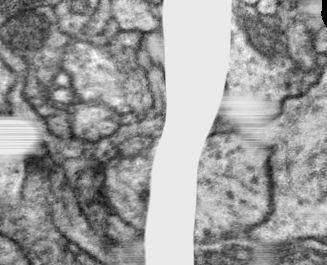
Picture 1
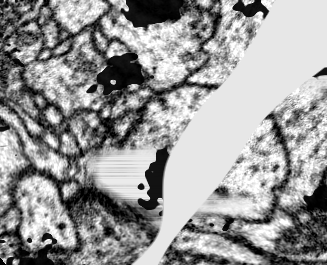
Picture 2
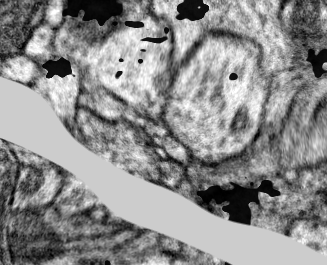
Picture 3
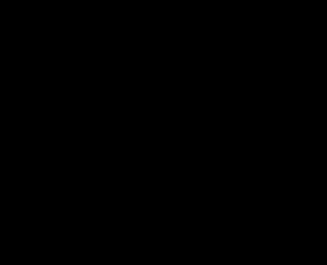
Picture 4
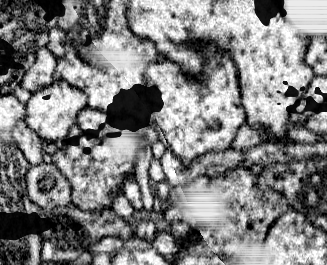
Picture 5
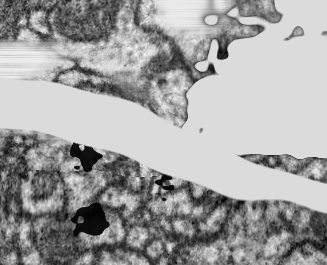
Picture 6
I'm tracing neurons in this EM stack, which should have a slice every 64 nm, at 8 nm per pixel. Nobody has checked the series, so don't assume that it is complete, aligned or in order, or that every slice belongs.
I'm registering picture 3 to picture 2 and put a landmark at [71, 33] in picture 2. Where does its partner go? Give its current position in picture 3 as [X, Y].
[73, 122]

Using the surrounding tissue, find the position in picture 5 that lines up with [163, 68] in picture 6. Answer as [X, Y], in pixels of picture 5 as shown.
[162, 77]

